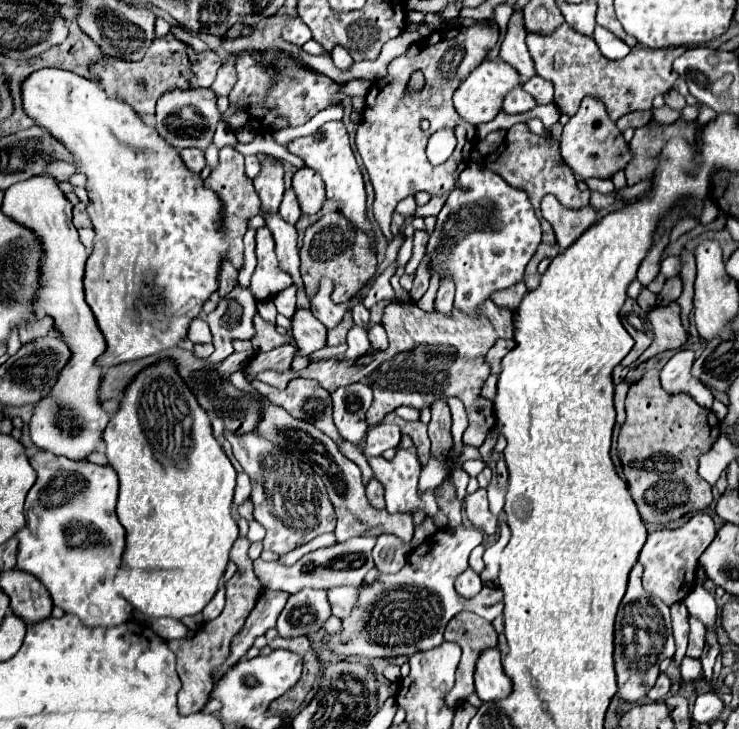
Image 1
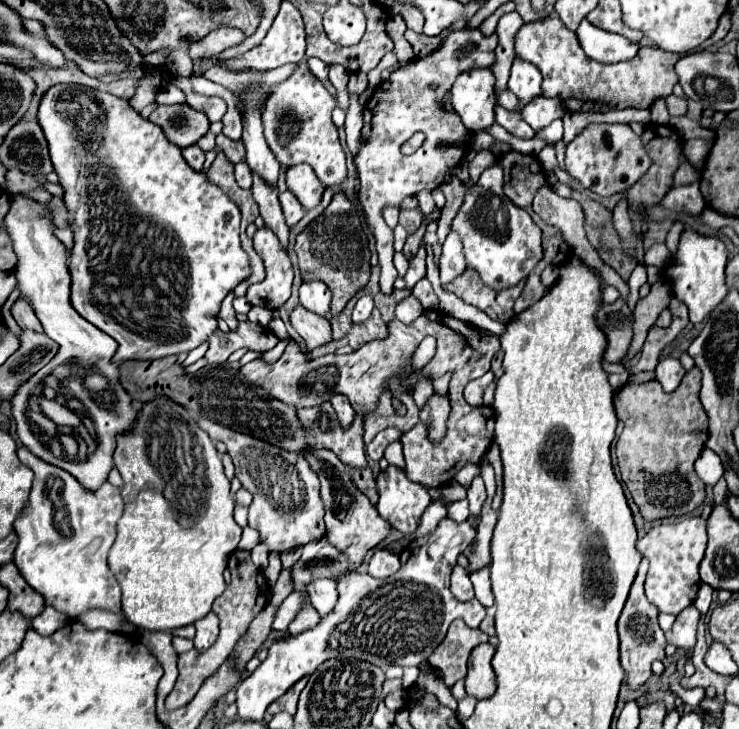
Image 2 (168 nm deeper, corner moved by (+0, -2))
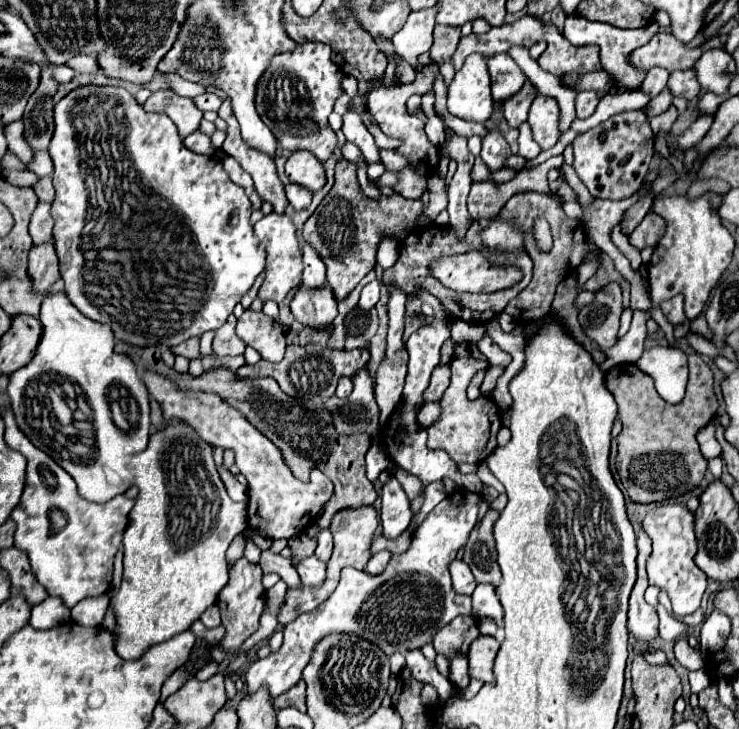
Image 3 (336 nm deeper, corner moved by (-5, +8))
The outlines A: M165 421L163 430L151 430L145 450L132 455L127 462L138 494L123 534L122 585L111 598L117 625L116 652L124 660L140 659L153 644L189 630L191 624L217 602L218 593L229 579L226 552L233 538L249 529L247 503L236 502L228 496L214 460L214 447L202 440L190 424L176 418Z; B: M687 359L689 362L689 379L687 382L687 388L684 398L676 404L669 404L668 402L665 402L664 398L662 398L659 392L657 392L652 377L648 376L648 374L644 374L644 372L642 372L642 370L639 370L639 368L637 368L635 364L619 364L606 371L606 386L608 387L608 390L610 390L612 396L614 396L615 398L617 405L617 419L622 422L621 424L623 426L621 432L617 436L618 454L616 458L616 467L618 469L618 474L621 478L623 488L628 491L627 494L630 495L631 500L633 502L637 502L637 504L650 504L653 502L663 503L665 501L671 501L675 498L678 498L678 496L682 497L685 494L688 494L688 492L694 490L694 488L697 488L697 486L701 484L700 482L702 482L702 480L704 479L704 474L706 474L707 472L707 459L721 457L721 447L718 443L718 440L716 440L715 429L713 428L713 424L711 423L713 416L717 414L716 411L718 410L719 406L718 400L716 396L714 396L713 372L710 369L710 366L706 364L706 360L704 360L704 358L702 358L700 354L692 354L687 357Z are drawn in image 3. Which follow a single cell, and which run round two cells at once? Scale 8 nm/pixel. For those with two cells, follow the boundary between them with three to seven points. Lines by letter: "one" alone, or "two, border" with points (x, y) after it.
A: one
B: two, border (710, 423), (696, 435), (699, 449), (707, 458)

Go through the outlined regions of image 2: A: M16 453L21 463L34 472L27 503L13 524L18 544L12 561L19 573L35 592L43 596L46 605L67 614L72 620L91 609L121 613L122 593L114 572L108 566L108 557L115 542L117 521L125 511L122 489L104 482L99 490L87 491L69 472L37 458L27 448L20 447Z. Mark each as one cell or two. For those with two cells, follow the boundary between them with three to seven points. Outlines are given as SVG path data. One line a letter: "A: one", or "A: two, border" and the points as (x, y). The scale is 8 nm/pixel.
A: one

